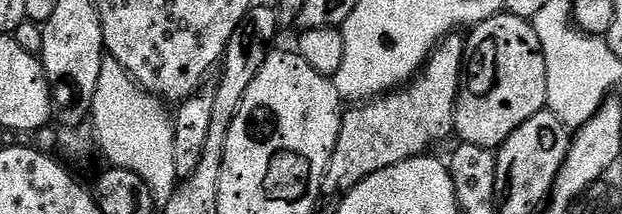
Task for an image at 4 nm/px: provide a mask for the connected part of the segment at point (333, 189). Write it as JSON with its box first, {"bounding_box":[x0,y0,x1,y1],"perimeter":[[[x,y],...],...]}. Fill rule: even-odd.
{"bounding_box":[322,33,466,197],"perimeter":[[[455,33],[453,35],[447,35],[437,47],[430,53],[429,59],[426,60],[422,70],[410,80],[408,85],[403,85],[393,91],[386,92],[385,95],[377,96],[369,101],[363,102],[355,111],[347,110],[342,117],[342,124],[340,125],[340,133],[338,134],[338,140],[334,146],[334,152],[332,157],[328,161],[326,166],[326,175],[322,178],[322,195],[328,197],[328,195],[335,195],[335,197],[341,197],[350,191],[356,185],[360,185],[360,181],[367,179],[372,173],[376,173],[380,169],[385,167],[391,167],[396,165],[400,161],[405,159],[417,159],[419,155],[427,154],[431,149],[437,145],[441,139],[451,138],[454,135],[454,114],[456,113],[456,101],[458,100],[458,88],[462,85],[462,58],[466,52],[466,40],[461,34]]]}

